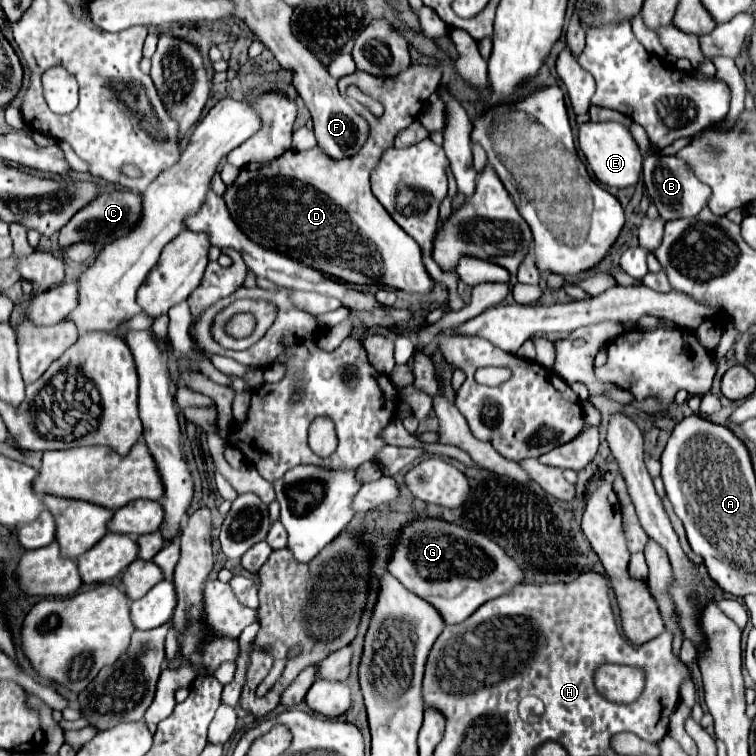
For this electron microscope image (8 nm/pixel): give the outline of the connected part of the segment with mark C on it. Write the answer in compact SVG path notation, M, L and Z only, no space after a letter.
M112 191L112 193L102 193L100 197L96 197L92 201L92 205L86 205L84 209L80 209L62 229L58 235L60 247L64 245L72 245L78 241L92 241L100 247L104 247L108 241L118 239L120 235L124 235L128 229L134 227L134 223L140 219L140 211L142 211L142 203L140 203L140 195L132 193L132 191Z

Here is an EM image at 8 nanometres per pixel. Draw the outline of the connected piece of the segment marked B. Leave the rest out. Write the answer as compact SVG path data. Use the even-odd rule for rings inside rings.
M658 153L646 157L644 161L644 185L648 189L648 195L652 197L654 205L658 207L658 213L664 221L674 221L680 217L696 217L700 209L708 205L708 197L712 195L710 187L696 179L696 175L690 171L690 167L678 159L678 157L660 157Z

